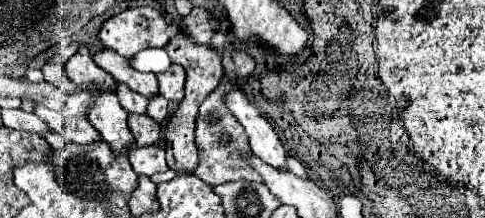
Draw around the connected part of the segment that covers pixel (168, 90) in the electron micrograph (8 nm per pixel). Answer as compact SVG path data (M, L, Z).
M170 65L166 73L158 73L160 95L168 101L180 101L184 95L184 69L180 65Z

